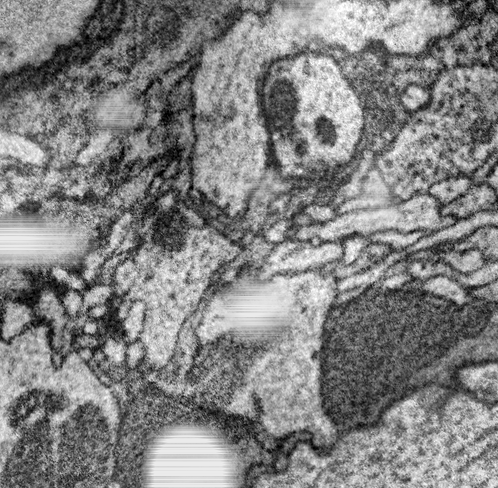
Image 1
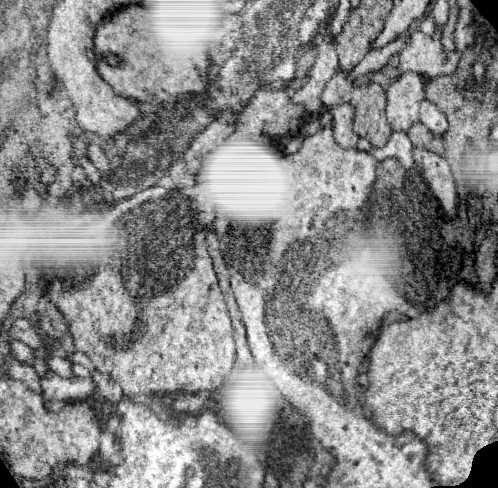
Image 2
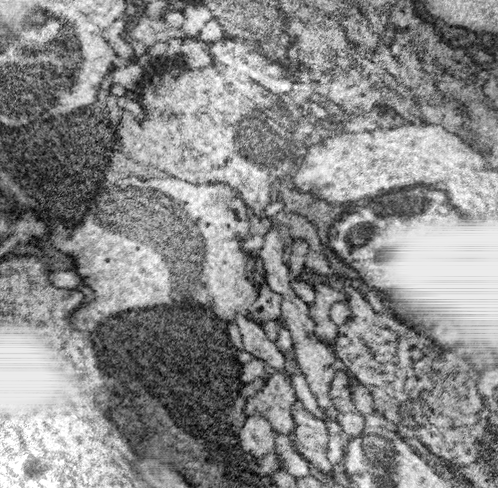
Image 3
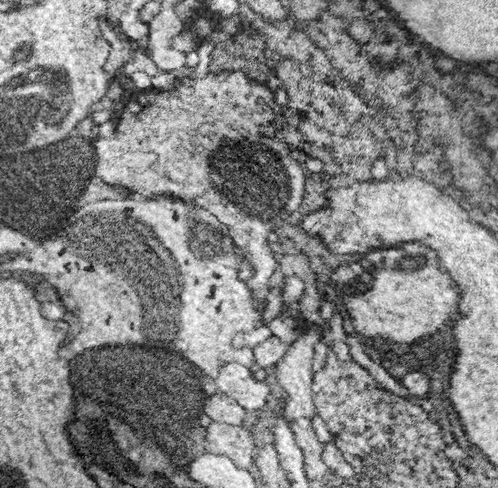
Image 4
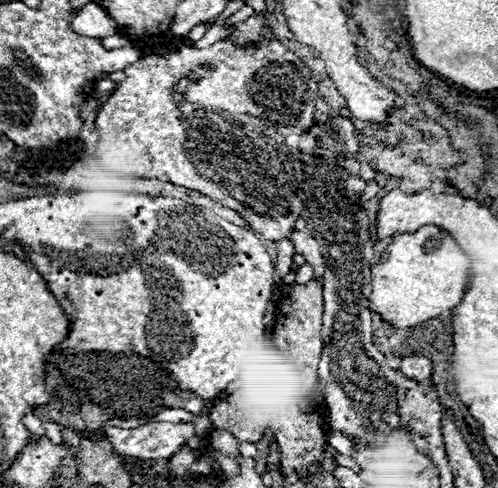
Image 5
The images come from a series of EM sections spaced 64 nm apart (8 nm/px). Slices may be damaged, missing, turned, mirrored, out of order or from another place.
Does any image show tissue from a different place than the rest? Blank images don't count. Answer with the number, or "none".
none

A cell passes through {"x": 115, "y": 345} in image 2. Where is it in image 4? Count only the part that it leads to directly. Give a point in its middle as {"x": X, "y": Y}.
{"x": 202, "y": 144}

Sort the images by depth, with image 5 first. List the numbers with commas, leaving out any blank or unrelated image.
5, 2, 4, 3, 1

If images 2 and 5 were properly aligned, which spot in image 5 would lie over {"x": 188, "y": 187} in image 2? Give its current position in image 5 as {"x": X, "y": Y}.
{"x": 289, "y": 231}

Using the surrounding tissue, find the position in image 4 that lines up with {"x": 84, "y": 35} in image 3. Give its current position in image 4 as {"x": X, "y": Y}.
{"x": 76, "y": 68}

